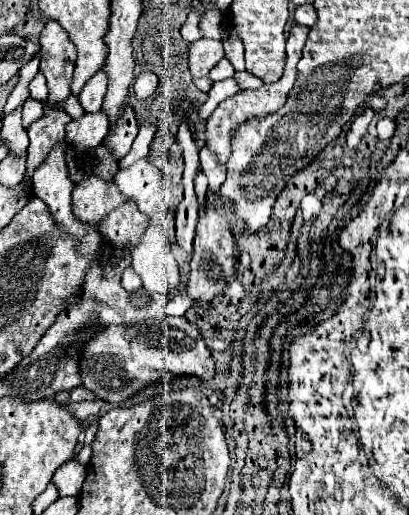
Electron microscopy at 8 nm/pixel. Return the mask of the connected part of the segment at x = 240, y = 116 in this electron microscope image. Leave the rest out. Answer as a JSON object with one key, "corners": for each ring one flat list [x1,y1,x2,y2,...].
{"corners":[[293,24,291,32,289,32,289,38,287,38,285,72,283,72,283,76,281,76,275,84,263,84,259,90,243,90,243,92,231,96,231,98,227,98,225,102,221,102,221,104,215,108,215,112,207,118,207,130,205,130,207,148,217,154,217,158,219,158,221,164,225,164,227,158,229,158,229,150,231,150,231,132,237,128,237,124,247,122,249,118,267,116,267,114,271,114,273,110,281,108,281,106,287,102,287,94,289,94,289,90,293,88,295,78,297,78,297,62,301,60,301,50,303,50,303,44,305,44,307,34,309,34,309,28,303,28,303,26]]}

